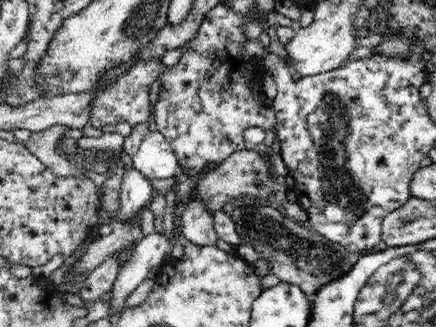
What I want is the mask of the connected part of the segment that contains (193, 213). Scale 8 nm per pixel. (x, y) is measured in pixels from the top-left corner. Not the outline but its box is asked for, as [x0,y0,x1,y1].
[179,200,219,245]

